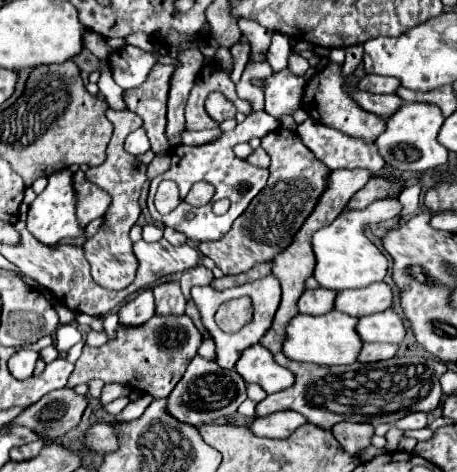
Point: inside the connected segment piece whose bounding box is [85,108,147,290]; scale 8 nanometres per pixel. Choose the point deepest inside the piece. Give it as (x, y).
(110, 252)

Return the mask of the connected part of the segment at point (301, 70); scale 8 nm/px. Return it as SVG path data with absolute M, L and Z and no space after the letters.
M291 52L291 54L289 54L289 68L291 68L291 72L295 72L295 74L305 74L307 68L309 68L309 62L307 62L305 58L301 58L299 54Z

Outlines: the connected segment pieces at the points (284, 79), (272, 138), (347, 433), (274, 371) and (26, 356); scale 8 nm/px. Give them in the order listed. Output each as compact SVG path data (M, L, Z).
M289 68L263 78L261 90L265 94L265 112L275 118L279 118L281 114L293 114L293 110L301 108L303 86L305 78L291 74Z
M277 128L261 138L261 148L271 158L267 186L251 200L247 210L235 220L233 228L221 240L201 242L197 246L197 250L211 258L223 274L247 272L255 264L273 260L279 252L283 252L327 188L331 170L299 140L297 132Z
M339 422L333 426L333 434L345 452L357 454L371 444L375 428L367 422Z
M255 344L243 352L243 356L237 362L237 372L243 376L245 382L259 384L267 394L285 390L293 384L295 376L287 368L279 366L273 358L273 354L263 348L261 344Z
M19 350L19 352L15 352L9 358L9 370L11 370L11 374L15 378L19 378L19 380L31 376L37 358L39 358L39 354L33 352L33 350Z

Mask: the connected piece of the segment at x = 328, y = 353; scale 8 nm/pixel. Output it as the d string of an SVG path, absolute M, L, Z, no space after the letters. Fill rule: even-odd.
M331 310L321 316L307 316L297 314L287 326L287 338L283 344L285 356L297 362L313 362L321 366L335 366L335 364L353 364L363 348L363 340L355 332L357 326L355 316L347 316L339 310Z

